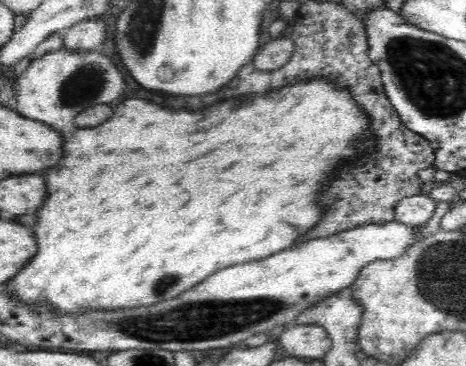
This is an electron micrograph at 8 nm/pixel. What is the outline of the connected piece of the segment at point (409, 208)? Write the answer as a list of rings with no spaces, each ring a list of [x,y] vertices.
[[[428,194],[403,198],[396,205],[395,220],[410,227],[425,227],[434,215],[436,202]]]

